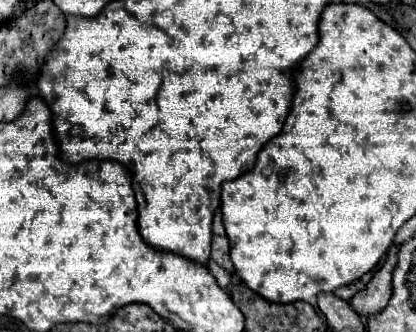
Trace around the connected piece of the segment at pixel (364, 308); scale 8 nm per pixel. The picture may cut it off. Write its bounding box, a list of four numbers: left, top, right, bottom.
[350,244,400,316]

